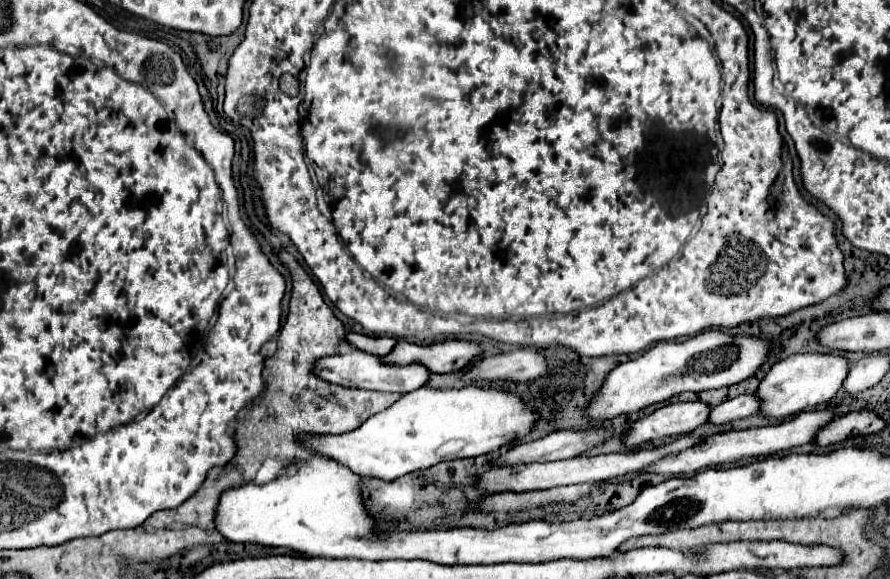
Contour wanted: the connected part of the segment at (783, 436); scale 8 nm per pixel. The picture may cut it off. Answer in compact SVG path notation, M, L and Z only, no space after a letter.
M814 410L814 412L800 412L790 420L784 420L782 424L770 424L770 426L760 426L760 428L750 428L750 430L740 430L740 432L724 432L718 434L716 438L706 438L706 442L682 452L680 456L674 458L666 458L656 462L654 466L650 466L644 472L660 472L660 474L696 474L698 470L708 468L710 464L724 464L724 462L734 462L740 458L764 458L782 450L788 450L792 446L802 446L802 444L810 444L814 440L814 434L818 434L818 430L824 424L830 424L836 416L834 410Z

